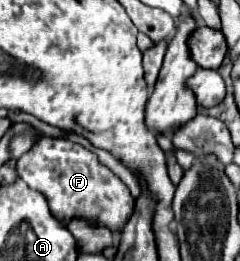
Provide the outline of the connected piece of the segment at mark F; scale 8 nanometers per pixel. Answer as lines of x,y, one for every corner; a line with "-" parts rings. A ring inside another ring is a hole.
42,136
34,148
18,158
16,172
30,188
46,196
50,210
62,220
84,216
98,220
98,224
108,226
112,232
118,232
118,228
124,228
128,216
132,214
134,200
128,188
106,166
102,166
90,150
68,140

